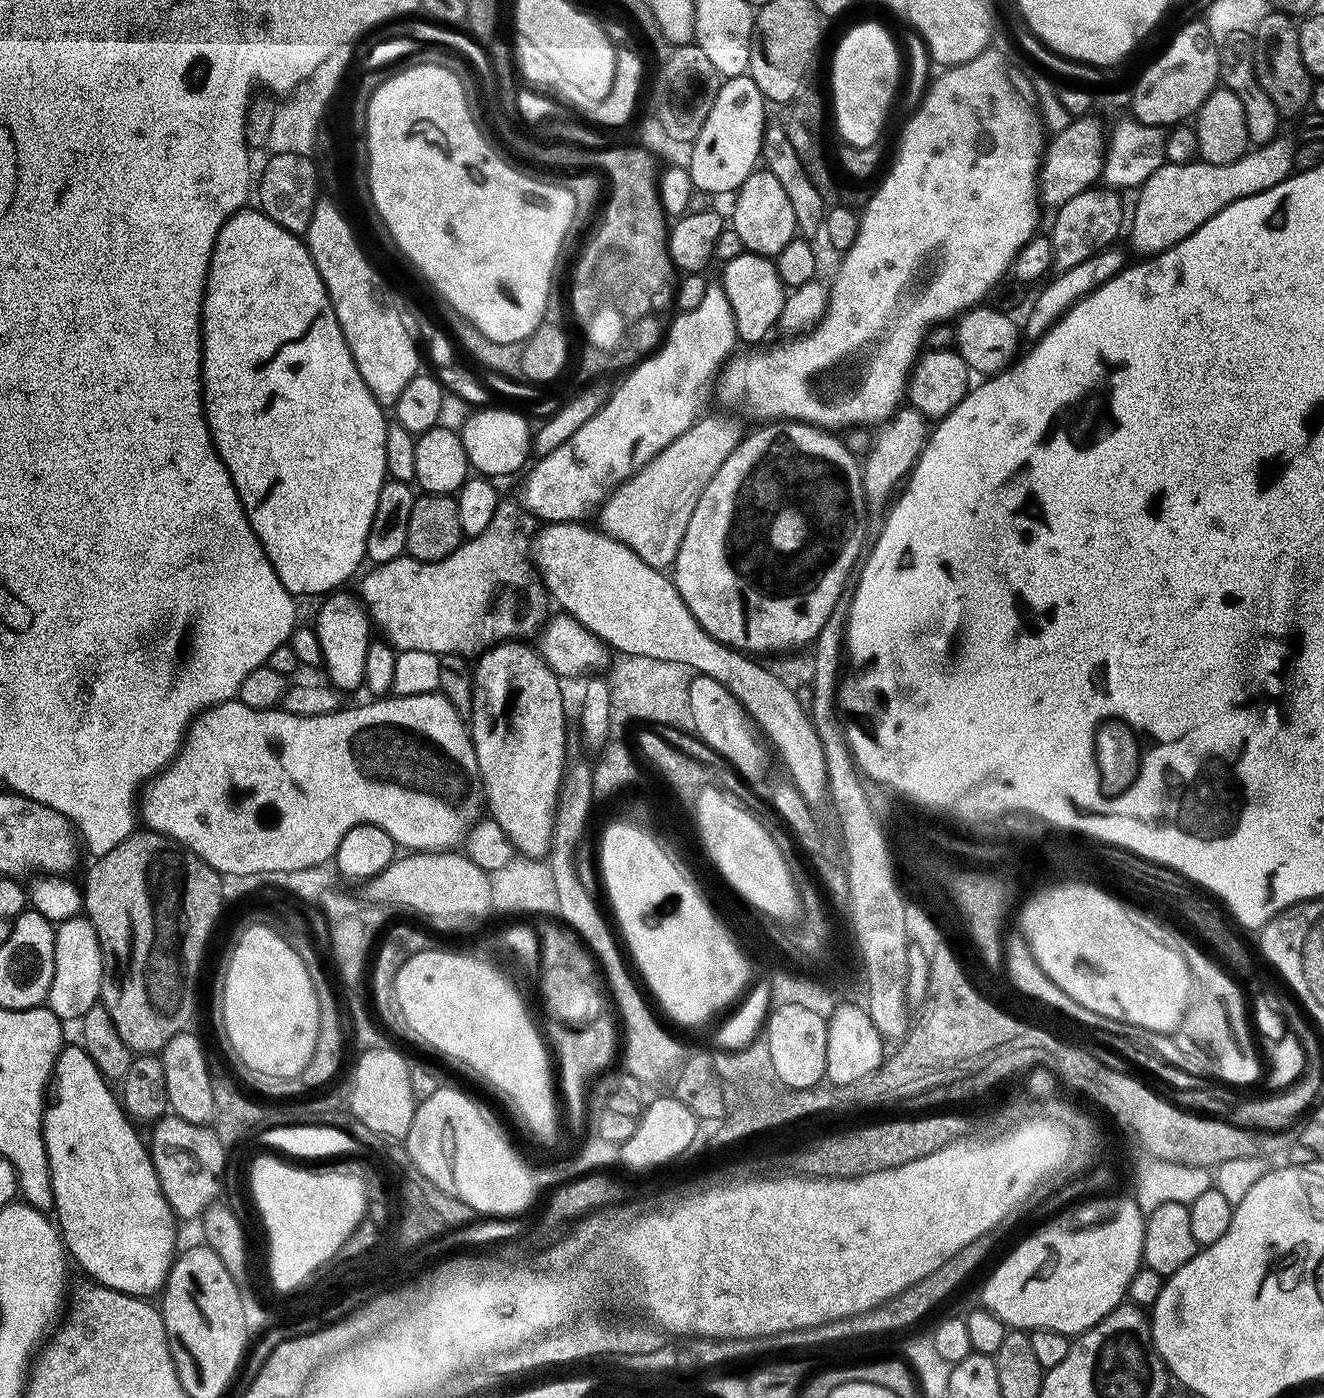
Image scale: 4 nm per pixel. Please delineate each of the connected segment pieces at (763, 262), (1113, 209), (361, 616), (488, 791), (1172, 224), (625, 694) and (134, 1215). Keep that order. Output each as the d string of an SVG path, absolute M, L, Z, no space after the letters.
M745 250L740 256L723 261L724 277L722 283L726 290L726 298L730 298L730 310L734 314L736 334L741 341L744 340L756 346L771 334L779 325L786 289L778 278L775 263L769 257L758 256L754 252Z
M1093 186L1082 194L1074 194L1070 202L1059 205L1055 209L1056 217L1052 220L1050 235L1054 246L1053 265L1059 271L1070 270L1070 266L1078 266L1078 262L1086 262L1095 252L1113 245L1120 232L1120 223L1125 223L1126 208L1120 205L1119 191L1107 186Z
M337 590L325 595L319 601L320 609L316 612L316 620L320 624L332 624L332 632L319 633L321 654L323 656L323 667L328 667L330 684L341 694L352 692L364 688L364 675L366 674L366 654L370 637L374 632L373 625L370 623L368 609L364 607L363 600L359 595L352 596L348 590Z
M501 642L495 644L488 651L480 653L476 664L476 676L471 681L472 699L470 707L470 735L472 745L476 751L478 758L478 770L480 771L480 781L484 783L484 798L486 801L487 811L490 813L491 819L498 822L498 826L502 826L502 830L506 830L509 842L512 843L513 849L521 857L547 857L552 846L552 827L554 826L554 818L556 817L556 799L560 796L560 783L564 781L564 769L566 767L566 755L564 756L564 696L560 693L561 677L553 672L540 652L535 647L532 648L528 642Z
M1277 138L1268 144L1253 147L1242 158L1225 164L1165 162L1146 178L1135 193L1136 209L1130 212L1132 233L1128 236L1133 250L1144 258L1160 255L1178 242L1190 238L1198 226L1214 218L1214 214L1226 206L1278 186L1278 182L1293 175L1296 150L1295 143Z
M626 656L619 659L612 674L608 676L608 686L610 694L609 705L609 737L611 739L621 739L628 724L642 722L638 724L686 724L690 719L688 683L690 683L692 672L686 665L658 661L646 656Z
M80 1044L61 1048L56 1060L54 1088L55 1084L56 1101L53 1104L51 1101L44 1110L44 1145L52 1171L50 1200L56 1203L55 1219L60 1235L64 1237L64 1247L69 1257L75 1263L77 1260L93 1276L89 1277L95 1283L131 1296L151 1297L151 1292L159 1293L168 1281L168 1272L177 1251L178 1220L159 1185L149 1145L140 1141L137 1125L124 1111L117 1093L108 1089L109 1081Z

